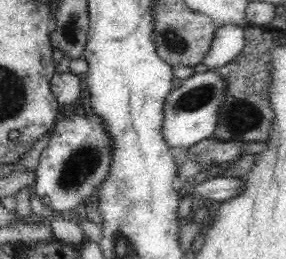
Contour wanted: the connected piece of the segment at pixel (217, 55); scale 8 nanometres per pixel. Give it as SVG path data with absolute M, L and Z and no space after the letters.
M226 25L216 29L216 35L203 64L208 70L225 67L244 49L245 32L239 25Z

